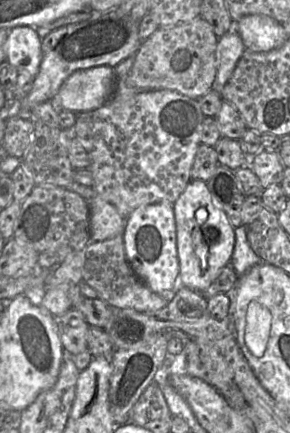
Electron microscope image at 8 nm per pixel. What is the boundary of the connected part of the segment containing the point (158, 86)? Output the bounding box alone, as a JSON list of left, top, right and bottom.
[125,16,218,100]

